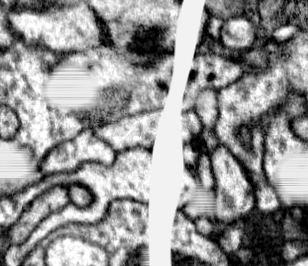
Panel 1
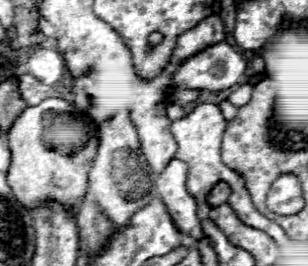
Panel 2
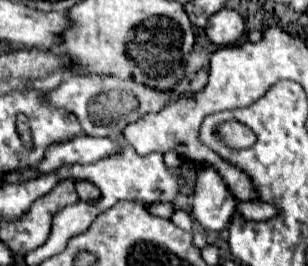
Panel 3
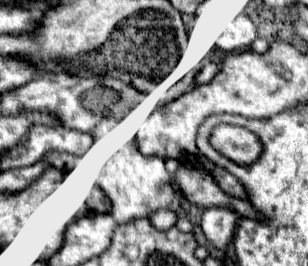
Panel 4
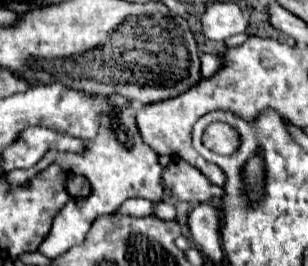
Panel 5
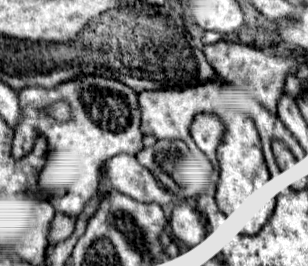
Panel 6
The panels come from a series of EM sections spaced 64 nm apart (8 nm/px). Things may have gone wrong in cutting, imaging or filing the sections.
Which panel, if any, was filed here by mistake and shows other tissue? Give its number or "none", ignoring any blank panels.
none

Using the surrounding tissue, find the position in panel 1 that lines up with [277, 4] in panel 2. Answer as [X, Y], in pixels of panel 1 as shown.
[284, 263]

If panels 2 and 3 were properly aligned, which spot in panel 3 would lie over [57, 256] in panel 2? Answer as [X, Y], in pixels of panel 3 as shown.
[36, 30]

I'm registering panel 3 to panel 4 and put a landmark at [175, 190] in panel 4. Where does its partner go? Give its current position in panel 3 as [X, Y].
[167, 183]

